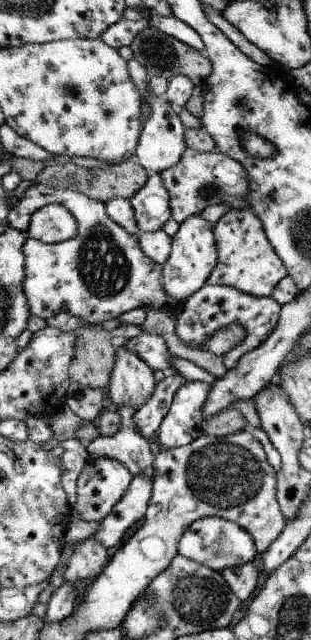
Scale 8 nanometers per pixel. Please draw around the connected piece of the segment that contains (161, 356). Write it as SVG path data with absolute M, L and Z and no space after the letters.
M143 332L137 337L124 341L123 347L127 351L136 352L154 372L170 372L172 352L169 351L164 336Z

